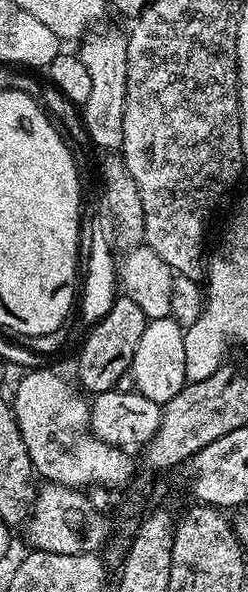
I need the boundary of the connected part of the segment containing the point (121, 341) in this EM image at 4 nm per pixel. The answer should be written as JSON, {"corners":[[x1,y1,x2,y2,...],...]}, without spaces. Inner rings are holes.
{"corners":[[121,295,114,300,110,310,91,325,90,333,81,345,81,354,77,357,76,380,86,394,105,393,118,384,117,380,124,373,126,376,132,370,135,347,139,347,139,339,143,336,146,324,142,308,126,295]]}

